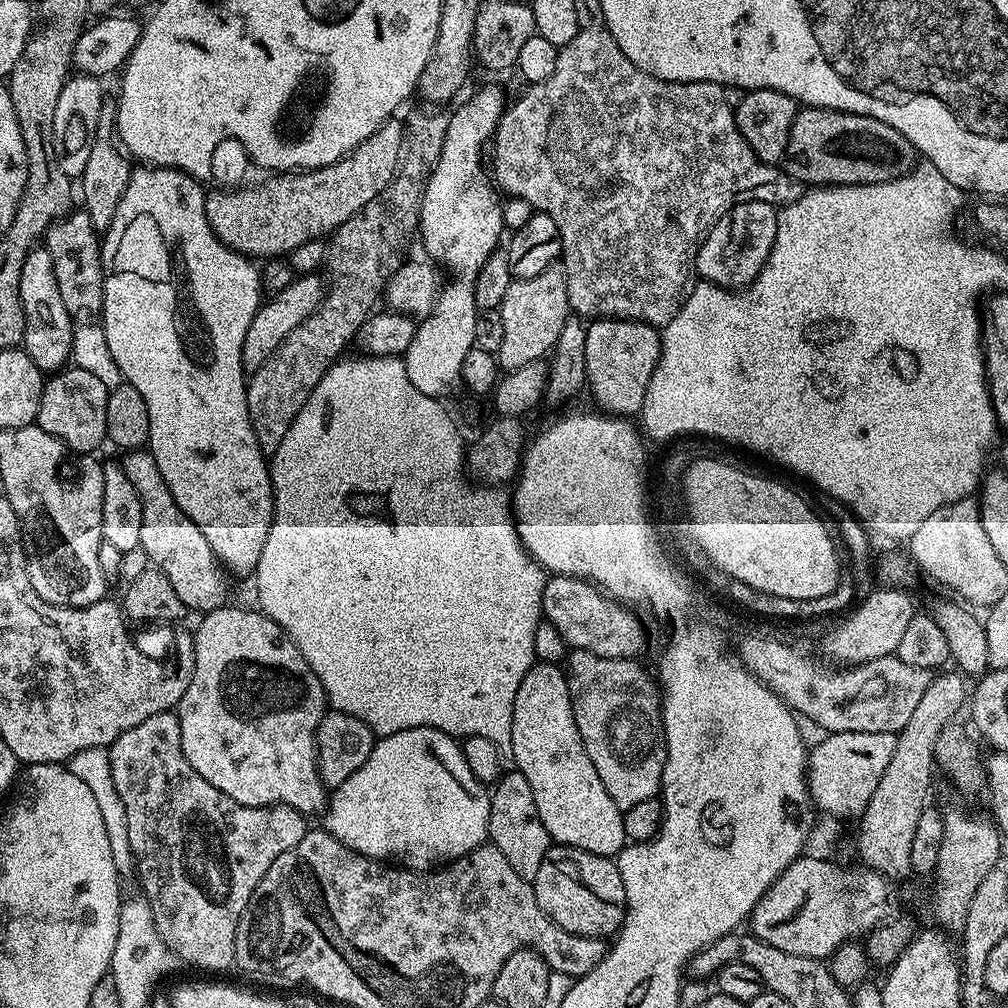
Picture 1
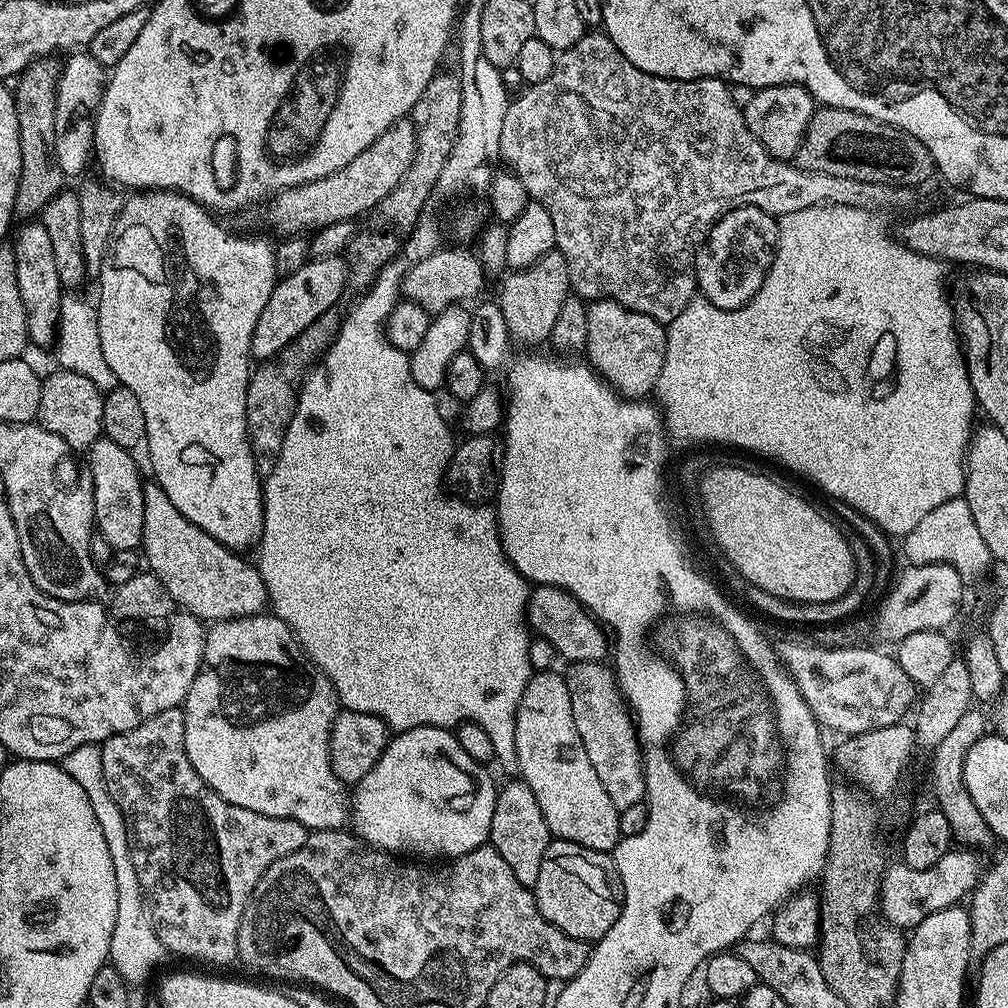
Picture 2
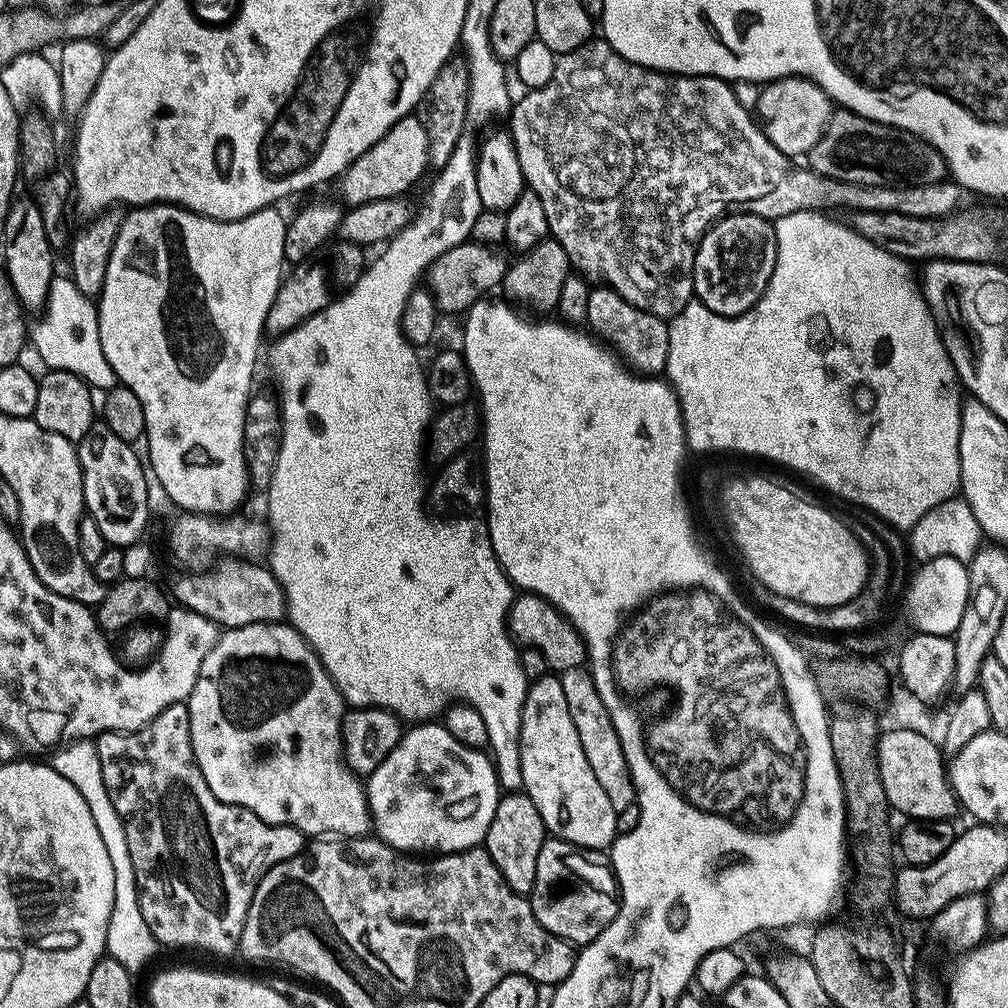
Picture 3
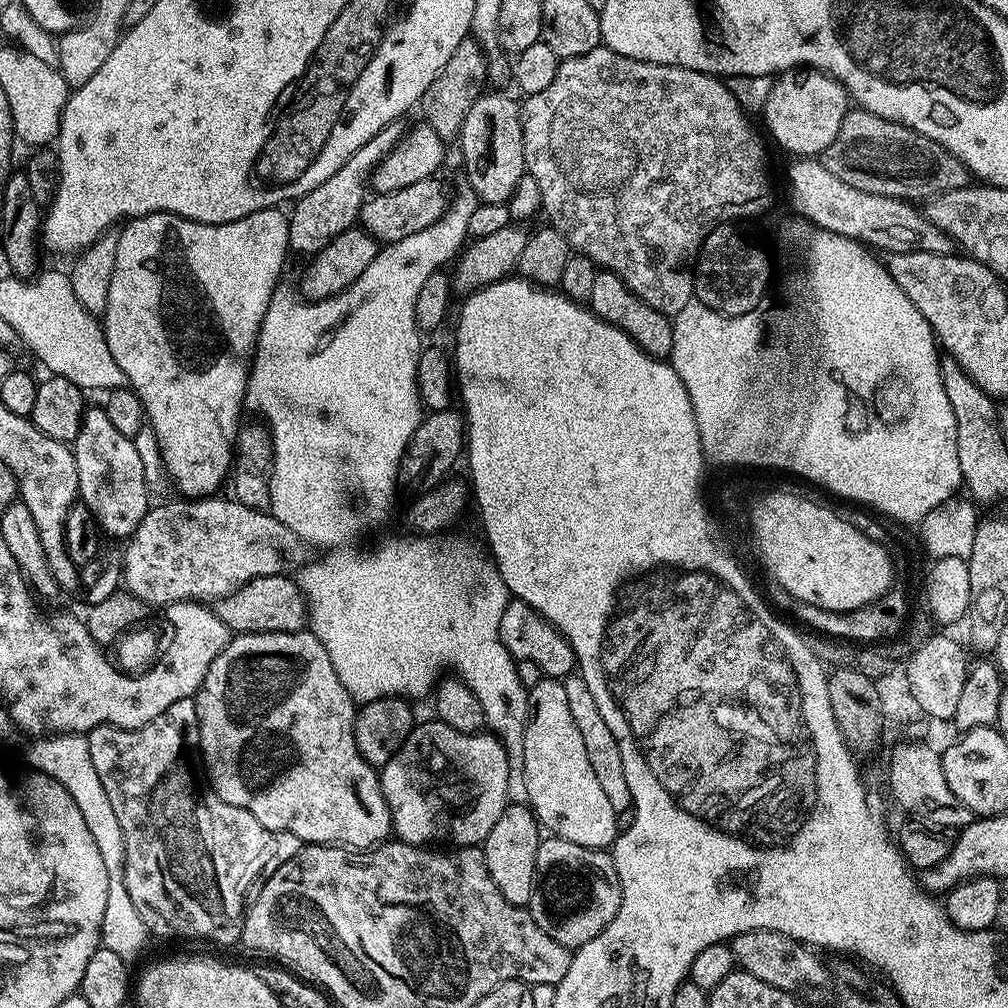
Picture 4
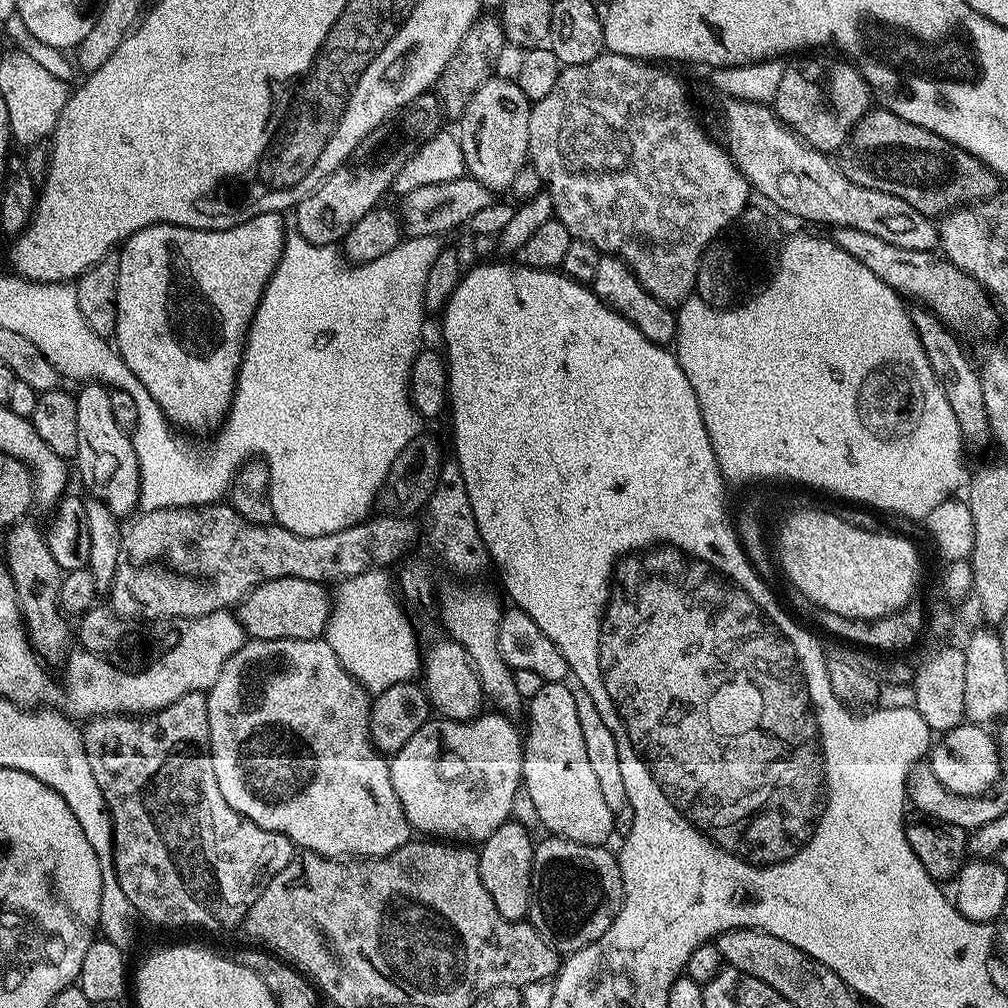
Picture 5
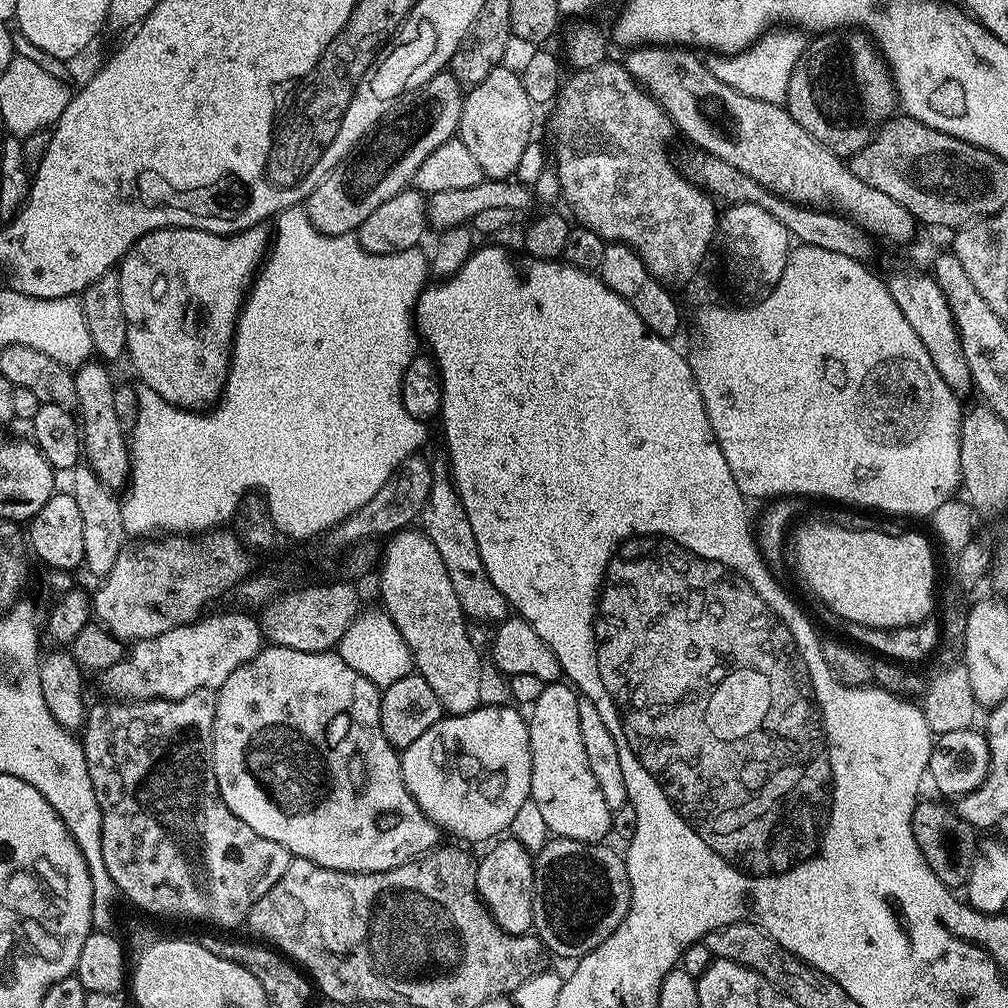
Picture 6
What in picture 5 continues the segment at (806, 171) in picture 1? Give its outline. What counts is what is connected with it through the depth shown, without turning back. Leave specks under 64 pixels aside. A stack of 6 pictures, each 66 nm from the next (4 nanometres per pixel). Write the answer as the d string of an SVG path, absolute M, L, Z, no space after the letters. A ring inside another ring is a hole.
M880 106L876 109L869 111L867 116L863 116L858 121L855 128L852 129L850 138L845 142L844 147L838 153L838 163L842 174L846 178L850 178L850 182L858 182L858 186L866 186L870 190L882 190L886 194L894 194L898 198L902 198L906 202L910 202L910 206L914 206L914 210L918 210L922 214L931 216L933 218L943 217L945 214L952 211L953 208L963 208L966 204L976 204L980 200L989 200L997 192L1001 191L1002 180L997 176L994 170L990 170L990 166L986 166L978 158L974 158L974 154L964 152L961 148L956 147L946 138L942 138L938 134L934 134L930 130L926 130L922 126L914 126L914 122L906 122L906 118L898 118L898 114L888 111L887 108Z

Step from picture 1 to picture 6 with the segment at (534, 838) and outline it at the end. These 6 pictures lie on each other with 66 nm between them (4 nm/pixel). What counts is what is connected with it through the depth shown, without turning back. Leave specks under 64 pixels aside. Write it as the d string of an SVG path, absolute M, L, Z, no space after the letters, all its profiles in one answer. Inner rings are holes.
M511 838L497 839L492 846L484 857L479 857L476 865L476 889L480 900L502 931L515 936L527 936L533 931L534 918L533 853L527 852L522 842Z

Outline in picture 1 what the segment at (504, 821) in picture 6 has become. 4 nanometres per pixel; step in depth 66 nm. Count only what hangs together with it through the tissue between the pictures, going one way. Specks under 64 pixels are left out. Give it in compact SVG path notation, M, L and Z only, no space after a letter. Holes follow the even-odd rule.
M411 728L377 739L370 758L331 793L322 824L358 854L426 872L470 854L488 840L491 801L489 789L470 770L463 747L453 737L436 728Z

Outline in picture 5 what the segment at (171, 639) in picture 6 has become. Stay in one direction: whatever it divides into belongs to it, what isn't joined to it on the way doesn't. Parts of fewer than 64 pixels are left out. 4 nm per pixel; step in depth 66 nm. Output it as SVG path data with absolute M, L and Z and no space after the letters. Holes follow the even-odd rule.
M225 610L192 616L192 624L184 624L184 632L172 640L168 656L148 672L148 676L116 676L112 668L104 668L103 655L83 650L69 651L66 659L68 677L64 680L63 711L69 717L142 716L157 712L178 698L195 692L207 693L222 674L222 666L246 643L246 633L235 611Z

